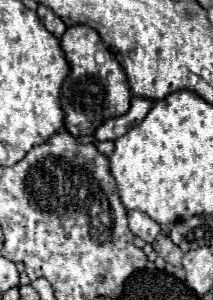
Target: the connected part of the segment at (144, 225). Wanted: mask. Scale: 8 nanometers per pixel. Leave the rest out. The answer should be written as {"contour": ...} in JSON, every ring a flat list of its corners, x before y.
{"contour":[[130,212,128,214,128,220,130,220,130,230,132,230,134,236,142,238,148,244,154,244,156,242,156,238,160,234,160,226,154,220,150,220,142,212]]}

